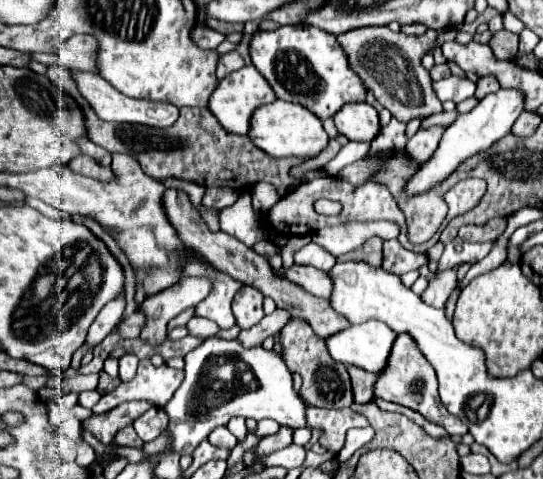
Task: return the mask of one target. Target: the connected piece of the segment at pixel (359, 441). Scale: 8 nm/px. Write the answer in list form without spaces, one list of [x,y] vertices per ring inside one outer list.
[[[362,427],[362,429],[350,429],[348,433],[346,433],[346,445],[344,445],[344,449],[336,455],[336,459],[338,461],[346,461],[356,449],[360,449],[360,447],[364,447],[370,439],[374,437],[374,429],[372,427]]]

